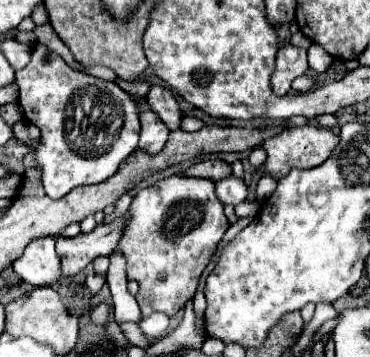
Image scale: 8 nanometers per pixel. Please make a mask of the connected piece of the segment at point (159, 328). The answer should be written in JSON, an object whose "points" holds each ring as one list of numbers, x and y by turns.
{"points":[[152,313,150,317,142,319,138,325,144,331,144,335,148,335,152,339,158,339,166,333,166,315,164,313]]}

